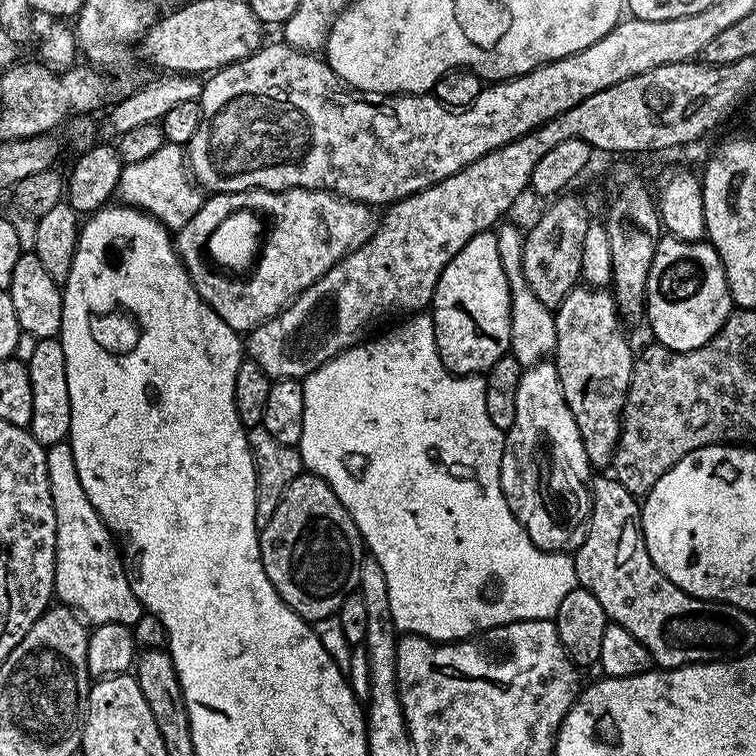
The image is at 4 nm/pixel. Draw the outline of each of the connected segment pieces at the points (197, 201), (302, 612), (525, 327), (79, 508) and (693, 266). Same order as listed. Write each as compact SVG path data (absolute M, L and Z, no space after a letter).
M165 142L162 150L157 150L142 162L124 165L118 178L116 196L121 205L136 208L159 220L165 228L178 230L198 214L204 205L205 193L194 183L186 163L186 152L179 144Z
M305 470L286 486L278 510L258 535L266 578L304 620L315 622L335 616L344 599L357 591L365 542L346 506L338 502L331 486L315 472Z
M504 222L495 229L498 242L498 254L502 258L502 266L506 270L508 285L512 291L510 298L510 338L512 347L510 354L518 358L521 366L545 363L556 350L556 318L553 309L547 308L534 295L534 290L526 282L522 274L522 250L525 233L519 232L514 225Z
M63 442L47 449L48 477L50 478L50 494L52 505L56 511L56 587L54 596L61 605L75 610L89 625L127 624L134 626L142 615L140 600L134 598L134 590L130 590L128 573L122 563L122 552L114 539L114 533L107 528L94 506L90 506L90 498L86 498L86 490L82 490L82 482L78 482L78 466L74 466L74 454L71 443Z
M661 235L654 262L650 262L646 324L652 327L655 343L672 352L700 348L726 322L734 310L728 279L713 244L704 240L679 240Z

